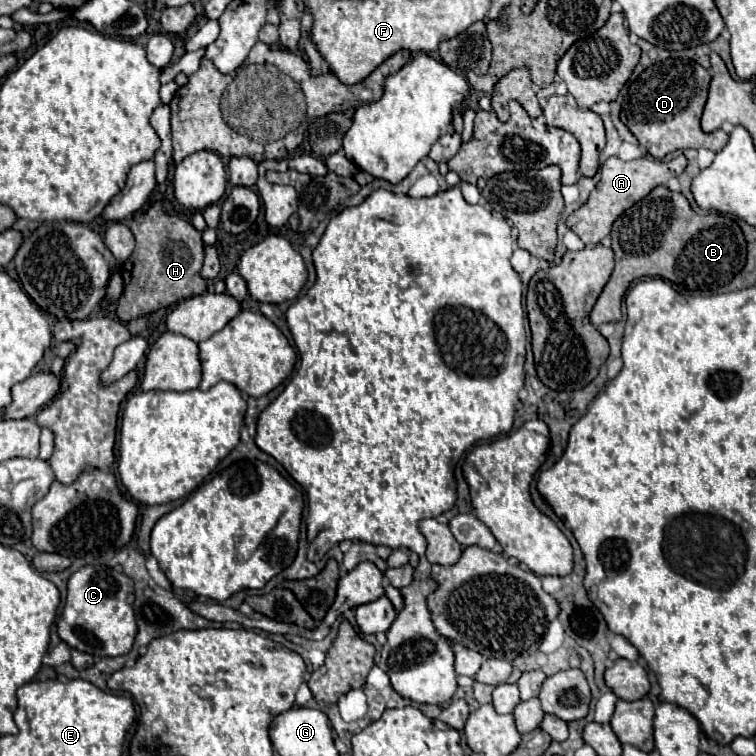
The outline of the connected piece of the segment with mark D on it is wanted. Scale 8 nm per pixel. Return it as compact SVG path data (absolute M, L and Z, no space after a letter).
M693 60L657 62L643 70L635 82L631 82L621 106L621 122L633 132L639 144L659 160L685 148L709 148L719 152L727 144L729 136L723 130L705 134L699 126L709 82L711 74Z

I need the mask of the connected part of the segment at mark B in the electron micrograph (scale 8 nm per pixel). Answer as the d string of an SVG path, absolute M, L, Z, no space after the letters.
M657 186L649 196L633 204L629 210L625 210L613 224L611 230L611 248L615 252L615 270L605 284L601 296L597 298L593 310L591 310L591 324L599 326L605 322L619 322L619 300L623 298L627 286L643 276L659 276L665 280L671 280L675 286L679 286L685 292L703 292L703 296L713 294L725 294L737 290L737 278L745 274L745 238L737 222L729 216L721 214L695 214L687 202L687 198L681 192L671 192L663 186Z

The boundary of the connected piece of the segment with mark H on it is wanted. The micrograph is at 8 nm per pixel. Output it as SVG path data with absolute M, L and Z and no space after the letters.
M155 202L149 206L149 210L145 210L139 220L137 216L129 220L129 230L135 236L135 250L133 254L127 258L127 262L123 264L123 282L125 282L125 290L121 294L121 298L117 300L117 316L123 322L135 320L139 316L147 316L159 308L167 308L179 300L191 298L191 296L199 296L207 290L207 280L201 276L201 264L203 264L203 240L201 240L201 232L197 228L193 228L189 222L181 220L179 216L169 216L163 210L163 202Z

